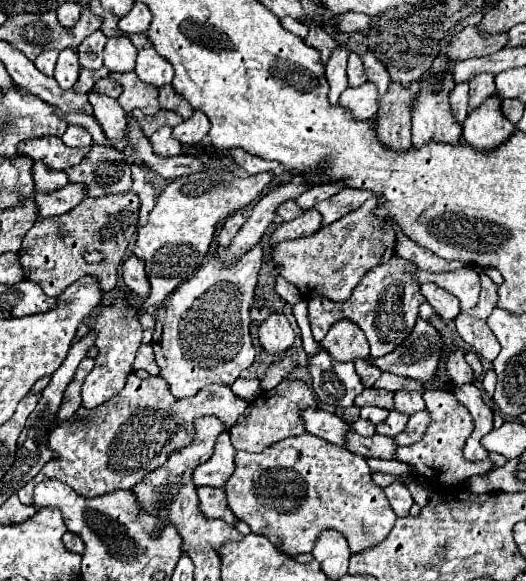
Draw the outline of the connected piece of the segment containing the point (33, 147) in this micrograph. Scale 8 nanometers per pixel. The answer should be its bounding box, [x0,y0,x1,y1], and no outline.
[19,136,89,170]

